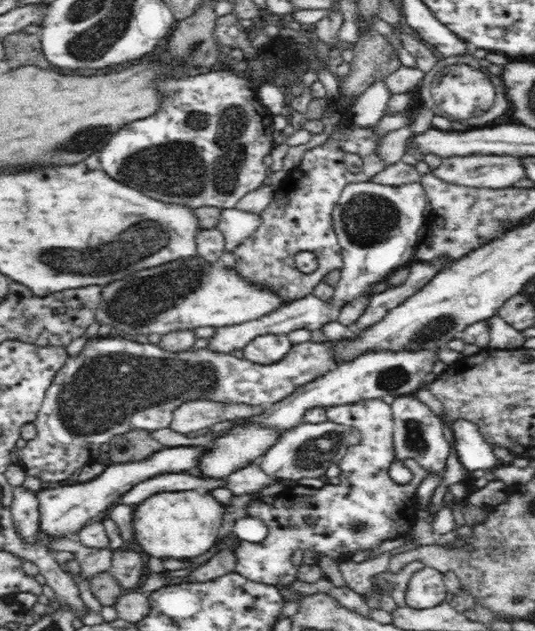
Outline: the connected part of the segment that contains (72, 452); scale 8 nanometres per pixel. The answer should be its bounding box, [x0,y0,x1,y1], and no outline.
[16,333,334,482]

